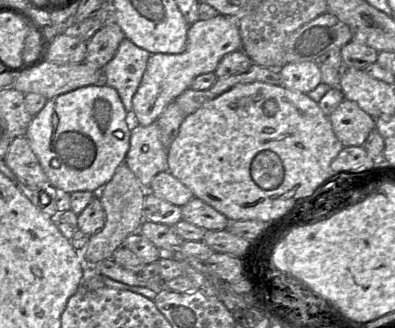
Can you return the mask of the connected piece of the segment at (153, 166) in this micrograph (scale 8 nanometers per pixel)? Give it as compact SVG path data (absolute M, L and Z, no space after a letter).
M156 121L149 126L139 125L131 131L130 147L124 163L146 190L149 190L156 174L167 171L167 149L160 141Z

